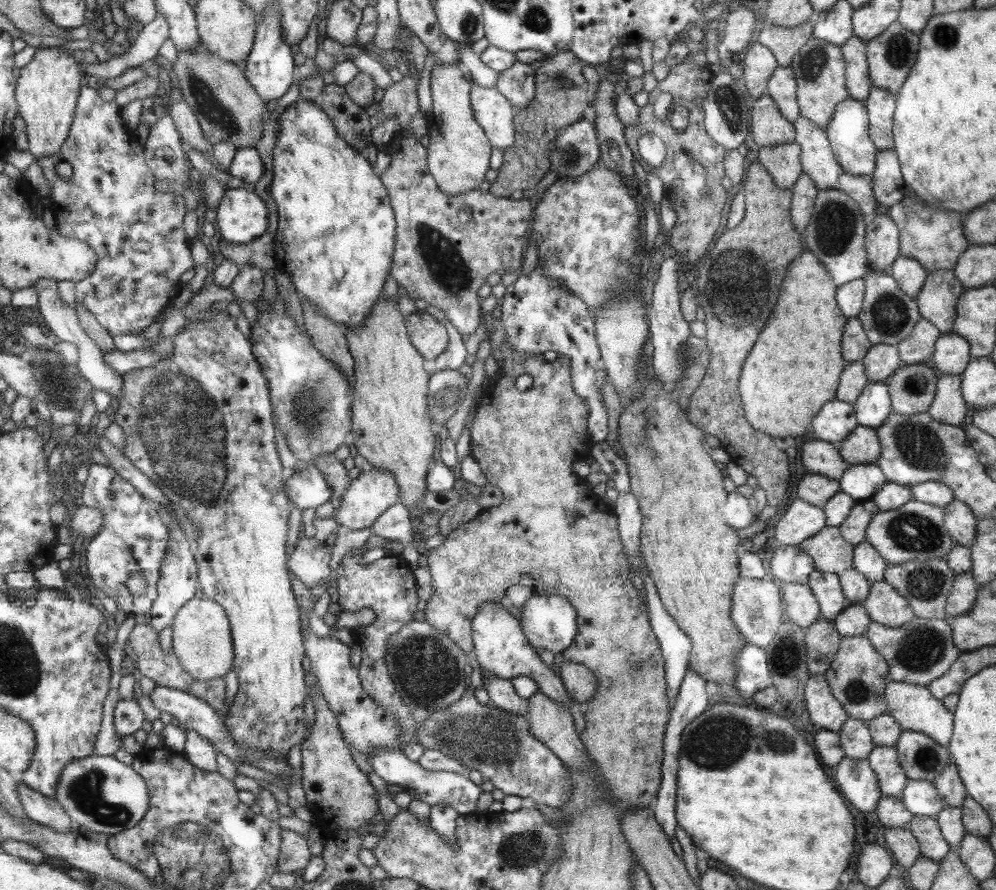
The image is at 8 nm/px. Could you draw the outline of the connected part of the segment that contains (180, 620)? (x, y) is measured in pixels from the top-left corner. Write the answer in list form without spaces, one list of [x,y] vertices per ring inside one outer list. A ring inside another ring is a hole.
[[[195,596],[178,612],[173,620],[173,651],[181,659],[182,666],[198,680],[210,680],[226,676],[235,657],[232,627],[229,615],[221,603],[210,598]]]

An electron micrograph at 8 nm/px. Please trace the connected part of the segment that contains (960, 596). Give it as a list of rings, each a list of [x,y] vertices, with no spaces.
[[[971,573],[957,575],[945,610],[947,616],[968,614],[976,604],[979,585]]]

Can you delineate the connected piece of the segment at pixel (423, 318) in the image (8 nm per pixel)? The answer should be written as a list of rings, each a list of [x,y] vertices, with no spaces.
[[[416,310],[406,317],[409,337],[426,360],[435,360],[448,345],[446,327],[425,310]]]

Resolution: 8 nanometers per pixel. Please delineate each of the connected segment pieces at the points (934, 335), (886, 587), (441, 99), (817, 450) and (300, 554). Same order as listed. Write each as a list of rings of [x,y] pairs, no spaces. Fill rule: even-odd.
[[[924,316],[917,322],[913,332],[904,341],[897,344],[901,357],[907,365],[923,363],[928,360],[937,346],[936,340],[940,336],[939,327],[934,326]]]
[[[885,580],[872,584],[872,592],[862,604],[869,611],[873,622],[879,622],[888,627],[900,628],[913,621],[916,616],[912,604],[905,595]]]
[[[440,63],[431,72],[433,107],[429,118],[429,167],[437,186],[446,194],[464,194],[478,189],[490,169],[493,146],[476,122],[471,109],[471,82],[466,80],[465,69],[458,63]]]
[[[819,439],[807,442],[802,446],[802,463],[808,473],[825,475],[838,481],[850,466],[842,458],[835,444]]]
[[[302,536],[296,548],[288,553],[288,568],[290,575],[294,575],[300,582],[312,589],[322,581],[332,580],[329,563],[331,553],[326,543],[318,542],[314,538]]]

